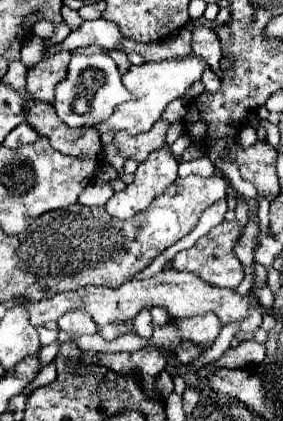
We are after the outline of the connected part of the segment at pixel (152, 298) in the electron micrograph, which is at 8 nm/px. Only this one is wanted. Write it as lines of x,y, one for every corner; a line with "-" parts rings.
173,268
163,270
163,272
155,274
153,278
129,280
117,290
101,288
101,286
85,286
75,292
55,294
53,298
47,298
41,302
29,302
27,298
17,298
17,302
27,306
29,320
33,326
43,326
51,320
59,320
65,312
77,310
77,308
85,310
95,320
97,326
105,326
105,324
113,324
115,320
123,322
123,320
135,318
143,306
147,306
147,308
165,306
173,318
187,318
187,316
195,316
195,314
215,312
219,316
221,324
229,324
229,322
241,322
245,318
245,314
249,314
249,310
253,310
253,306
261,306
259,302
253,302
253,298
249,298
249,294
241,296
241,294
237,294
237,290
209,286
207,282
201,282
201,278
197,278
195,274
177,272

